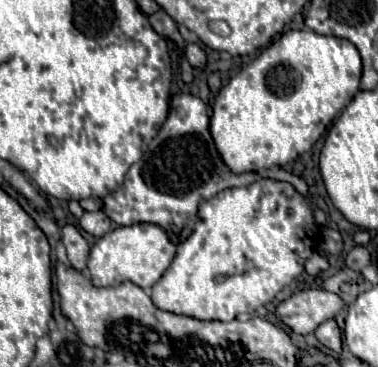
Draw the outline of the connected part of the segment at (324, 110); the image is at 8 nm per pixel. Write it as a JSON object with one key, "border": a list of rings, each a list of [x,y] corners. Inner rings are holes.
{"border":[[[289,30],[221,88],[213,104],[211,136],[231,172],[283,166],[309,152],[331,120],[353,100],[361,80],[357,48],[343,38]]]}

